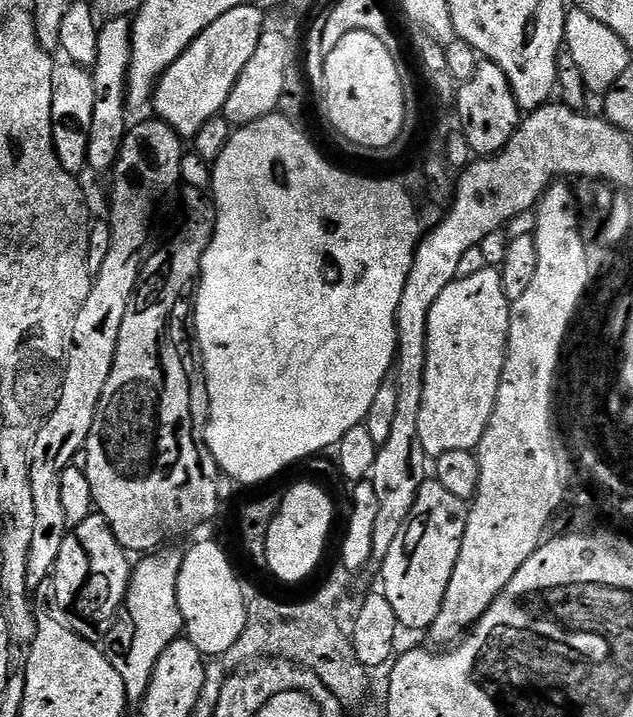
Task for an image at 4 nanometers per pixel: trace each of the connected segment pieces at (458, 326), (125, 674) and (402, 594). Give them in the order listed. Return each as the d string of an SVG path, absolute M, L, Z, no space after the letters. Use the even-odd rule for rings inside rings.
M495 267L478 270L478 274L468 274L455 280L451 280L438 294L434 306L430 306L428 311L428 329L426 330L426 366L424 367L424 389L422 390L422 406L418 414L418 438L422 442L425 453L429 457L435 458L446 454L450 450L466 450L471 452L480 446L480 440L484 436L484 431L490 418L492 410L496 405L496 387L500 384L500 372L504 369L504 350L508 344L508 313L510 311L510 297L504 292L504 282L501 273Z
M164 546L155 552L149 552L135 561L132 577L128 583L126 613L132 623L132 645L122 662L116 664L118 674L124 683L129 701L143 701L148 683L152 677L158 658L162 658L162 650L170 646L170 642L181 639L184 632L184 619L178 606L176 583L180 567L184 561L184 552L176 546Z
M425 479L420 485L406 522L402 522L398 538L394 538L394 546L390 546L390 554L382 561L382 593L393 607L401 629L413 628L423 633L438 618L442 598L446 598L446 586L450 586L450 574L458 562L465 515L465 505L436 479Z

